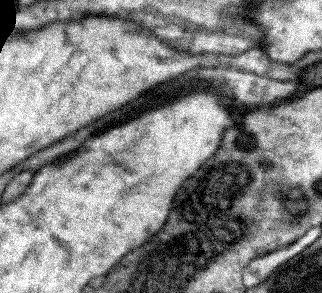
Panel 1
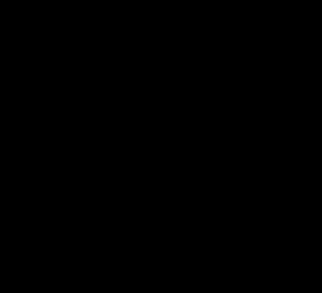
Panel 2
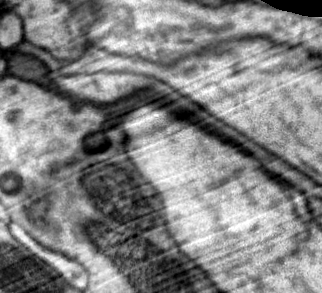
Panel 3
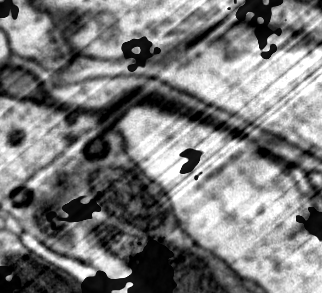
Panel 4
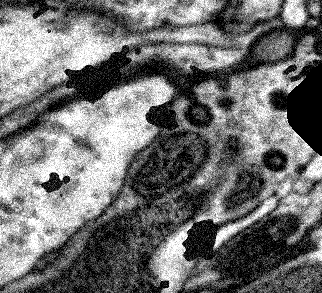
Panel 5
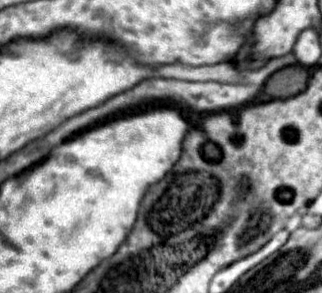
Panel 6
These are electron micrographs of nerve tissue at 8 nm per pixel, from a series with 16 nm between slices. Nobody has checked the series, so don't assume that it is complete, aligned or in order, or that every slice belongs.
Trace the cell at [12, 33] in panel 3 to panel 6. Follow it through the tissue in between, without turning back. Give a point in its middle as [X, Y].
[306, 48]

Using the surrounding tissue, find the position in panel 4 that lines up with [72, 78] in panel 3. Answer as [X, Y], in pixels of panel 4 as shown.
[64, 90]

